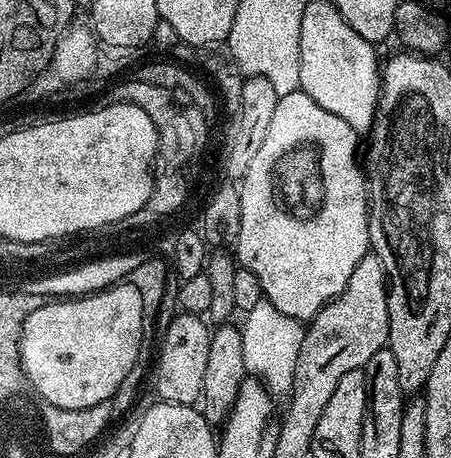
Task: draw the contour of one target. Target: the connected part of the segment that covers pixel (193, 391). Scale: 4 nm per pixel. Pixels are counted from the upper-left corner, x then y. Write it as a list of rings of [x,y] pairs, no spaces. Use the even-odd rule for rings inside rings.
[[[176,313],[164,331],[164,340],[160,343],[160,356],[156,359],[155,394],[165,403],[195,404],[202,393],[202,380],[206,374],[206,356],[210,353],[210,337],[212,331],[209,324],[201,316],[187,313]]]

